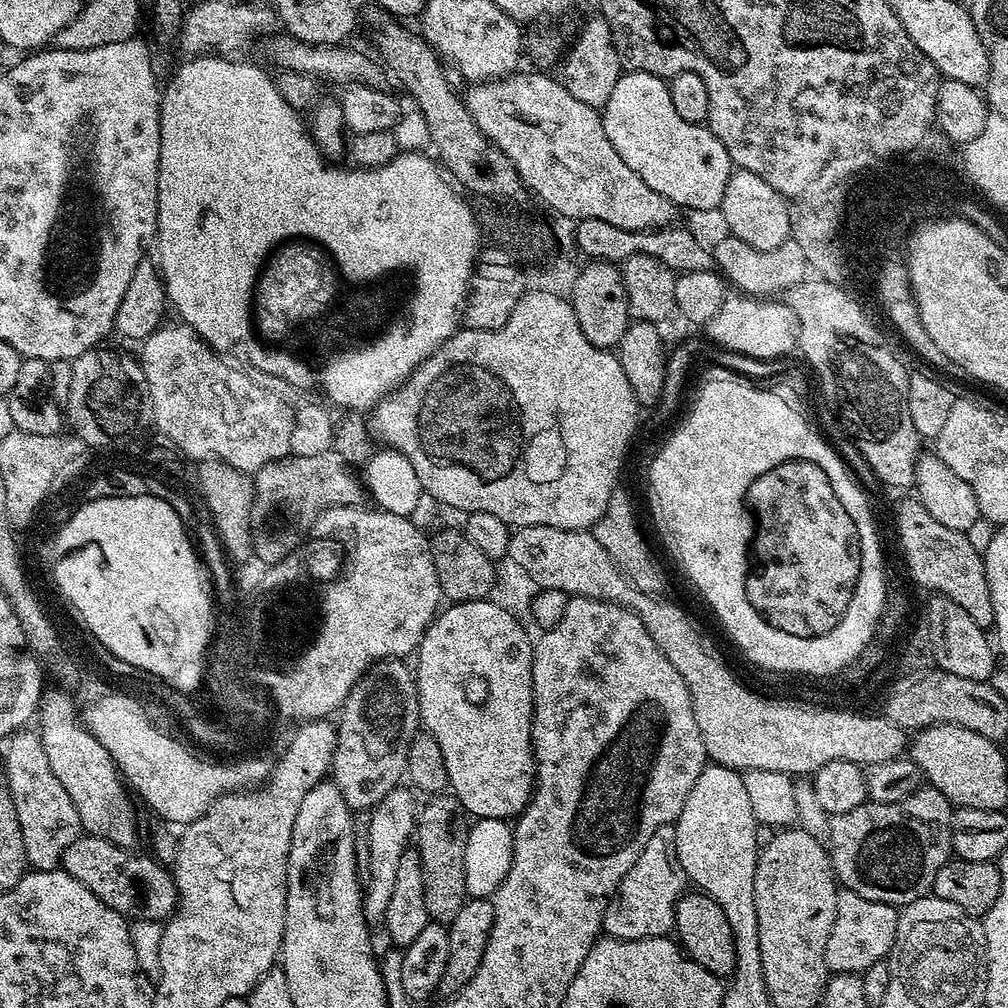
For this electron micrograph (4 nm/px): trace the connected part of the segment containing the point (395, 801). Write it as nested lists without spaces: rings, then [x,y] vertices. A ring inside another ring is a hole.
[[[398,786],[394,790],[390,790],[390,794],[386,794],[386,798],[382,798],[376,807],[371,809],[368,816],[370,870],[366,873],[366,887],[363,889],[362,895],[364,918],[369,925],[379,925],[386,914],[386,906],[390,906],[398,862],[402,859],[405,850],[410,847],[410,841],[414,836],[418,815],[418,803],[416,804],[415,798],[417,799],[407,787]]]

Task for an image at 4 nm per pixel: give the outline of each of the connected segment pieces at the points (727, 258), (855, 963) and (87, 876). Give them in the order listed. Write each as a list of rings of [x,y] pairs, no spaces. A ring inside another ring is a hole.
[[[724,234],[716,248],[714,244],[714,264],[720,275],[731,287],[733,284],[743,295],[753,298],[772,298],[787,293],[798,283],[805,260],[807,255],[795,238],[789,238],[778,250],[754,250],[750,242],[742,242],[742,238],[731,234]]]
[[[847,890],[836,893],[836,917],[826,942],[826,966],[829,973],[855,972],[862,974],[874,962],[885,959],[894,946],[897,909],[891,904],[874,902]]]
[[[82,834],[68,847],[62,861],[63,871],[78,878],[86,890],[93,892],[102,903],[125,918],[132,920],[167,921],[176,910],[176,884],[172,873],[151,855],[139,856],[139,851],[119,848],[101,836]]]

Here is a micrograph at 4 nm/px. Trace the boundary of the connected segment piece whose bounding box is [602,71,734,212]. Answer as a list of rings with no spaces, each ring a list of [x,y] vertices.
[[[625,71],[610,102],[602,109],[606,138],[618,150],[618,158],[650,186],[658,190],[677,209],[693,208],[696,212],[719,209],[726,182],[731,178],[734,165],[726,146],[704,124],[686,122],[670,102],[670,90],[659,76],[645,72]]]

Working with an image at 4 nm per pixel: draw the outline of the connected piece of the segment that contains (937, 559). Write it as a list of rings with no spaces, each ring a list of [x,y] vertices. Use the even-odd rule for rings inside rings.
[[[911,499],[901,502],[900,509],[894,513],[894,520],[900,523],[897,537],[904,539],[904,548],[907,548],[912,572],[915,572],[918,580],[923,581],[929,587],[940,588],[941,591],[948,592],[949,596],[959,600],[960,604],[963,604],[963,609],[967,609],[971,613],[980,628],[991,629],[994,625],[994,602],[990,598],[990,586],[986,578],[986,570],[980,567],[980,564],[984,561],[982,552],[970,546],[965,533],[950,530],[950,526],[942,526],[942,522],[937,522],[926,511],[926,506],[922,506],[919,499]]]

